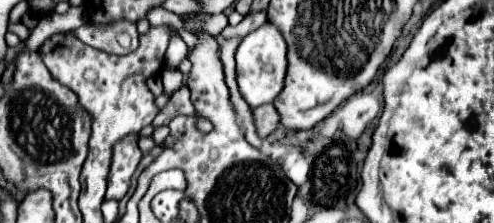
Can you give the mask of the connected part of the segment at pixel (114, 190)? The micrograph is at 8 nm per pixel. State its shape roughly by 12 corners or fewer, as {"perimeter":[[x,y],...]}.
{"perimeter":[[138,133],[112,147],[106,199],[126,195],[142,151]]}

